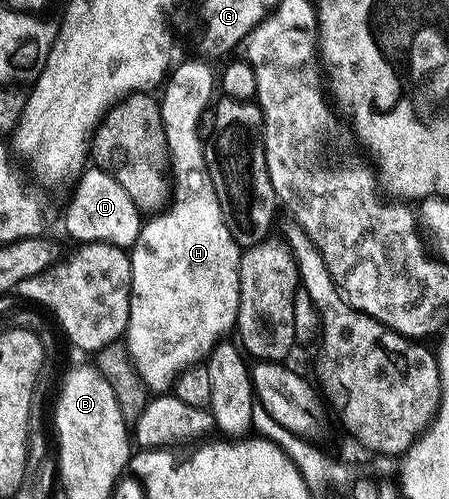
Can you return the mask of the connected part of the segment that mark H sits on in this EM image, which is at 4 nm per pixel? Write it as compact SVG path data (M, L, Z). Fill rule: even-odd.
M192 57L189 63L177 62L171 68L170 74L167 76L166 82L163 84L162 92L164 96L159 96L158 102L160 105L160 112L162 113L162 125L166 133L166 143L168 145L168 159L170 162L170 187L173 193L170 197L170 206L151 216L152 219L143 224L136 238L136 243L131 247L130 254L132 256L132 296L130 297L130 313L128 314L128 330L126 332L126 346L128 348L128 355L132 359L132 364L136 367L138 377L142 377L144 386L148 388L149 392L164 393L175 384L177 377L179 377L187 367L195 367L203 364L207 360L208 355L214 350L225 337L233 334L236 326L236 314L238 313L238 301L240 300L240 257L242 249L234 241L234 237L230 237L230 229L226 229L226 225L222 221L222 209L218 205L218 193L216 188L218 186L217 180L212 180L213 168L207 161L205 155L205 140L200 139L200 114L204 110L209 110L210 104L213 102L212 90L217 90L218 79L212 76L212 71L207 62L201 61L199 58Z

